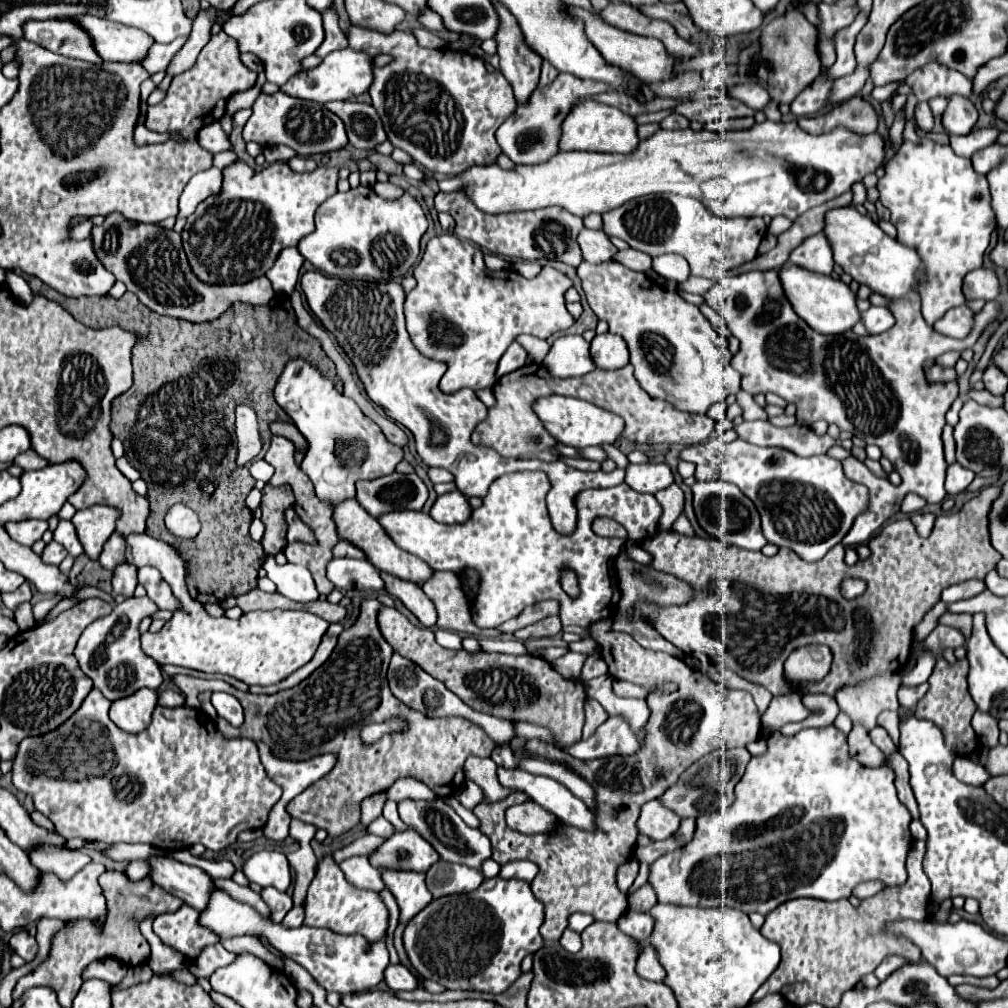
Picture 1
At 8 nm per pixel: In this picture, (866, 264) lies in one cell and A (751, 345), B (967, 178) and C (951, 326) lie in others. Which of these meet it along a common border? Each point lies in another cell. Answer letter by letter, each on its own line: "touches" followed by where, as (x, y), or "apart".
A: touches (904, 295)
B: touches (913, 249)
C: apart

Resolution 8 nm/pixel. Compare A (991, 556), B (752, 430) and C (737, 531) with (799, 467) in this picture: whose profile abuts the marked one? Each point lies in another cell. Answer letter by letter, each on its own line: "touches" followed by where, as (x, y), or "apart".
A: touches (805, 560)
B: touches (780, 448)
C: touches (746, 496)

